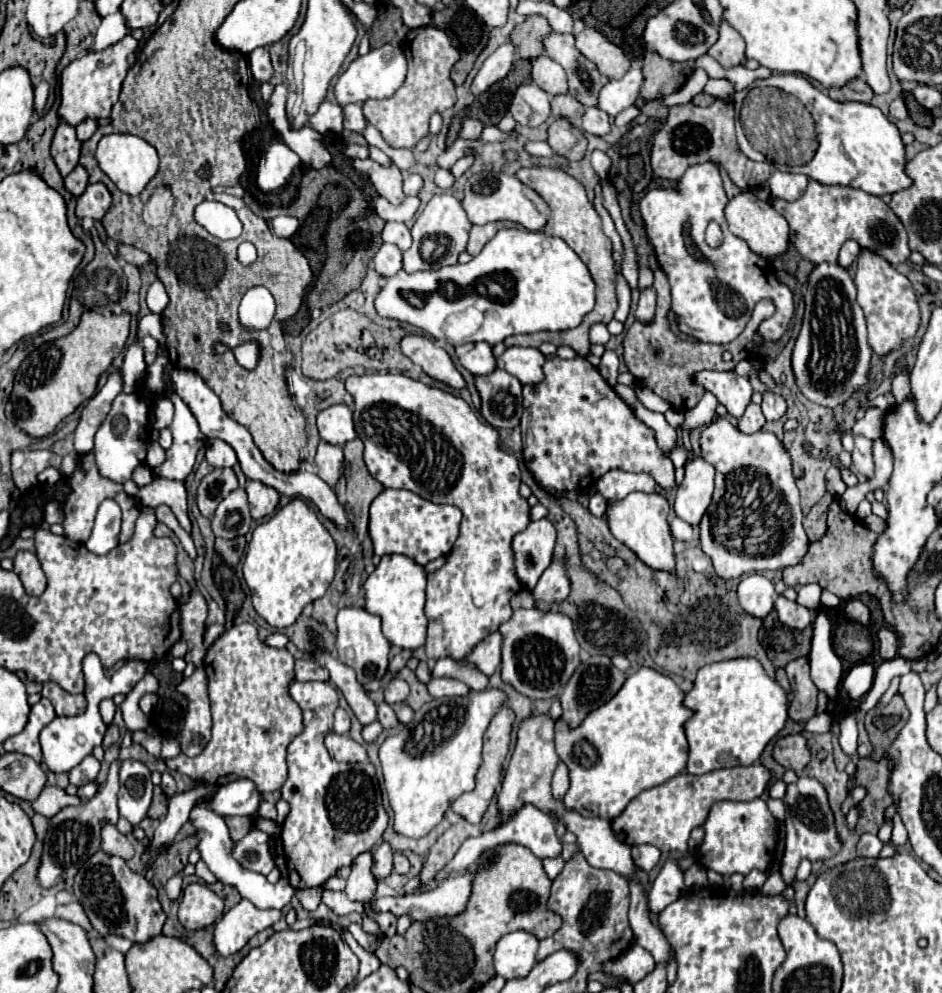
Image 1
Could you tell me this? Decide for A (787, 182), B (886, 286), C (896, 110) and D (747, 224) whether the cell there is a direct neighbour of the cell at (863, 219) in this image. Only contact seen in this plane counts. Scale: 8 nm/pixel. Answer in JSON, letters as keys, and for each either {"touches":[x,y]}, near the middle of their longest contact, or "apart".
{"A":{"touches":[794,199]},"B":{"touches":[879,255]},"C":"apart","D":{"touches":[783,217]}}

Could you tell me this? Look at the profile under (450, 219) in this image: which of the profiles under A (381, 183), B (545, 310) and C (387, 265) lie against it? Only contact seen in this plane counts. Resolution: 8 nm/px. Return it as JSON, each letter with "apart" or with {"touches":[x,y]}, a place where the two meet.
{"A":"apart","B":{"touches":[428,269]},"C":{"touches":[402,259]}}

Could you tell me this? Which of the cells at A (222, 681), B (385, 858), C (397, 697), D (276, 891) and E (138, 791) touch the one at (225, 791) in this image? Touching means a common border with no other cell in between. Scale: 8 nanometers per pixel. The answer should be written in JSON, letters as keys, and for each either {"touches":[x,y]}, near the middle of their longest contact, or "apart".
{"A":{"touches":[240,779]},"B":"apart","C":"apart","D":{"touches":[214,809]},"E":"apart"}

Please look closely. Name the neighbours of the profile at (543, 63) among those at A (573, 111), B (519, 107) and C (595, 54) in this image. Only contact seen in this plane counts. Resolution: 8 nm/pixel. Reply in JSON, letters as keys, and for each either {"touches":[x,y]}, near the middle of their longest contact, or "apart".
{"A":{"touches":[560,93]},"B":{"touches":[541,88]},"C":"apart"}

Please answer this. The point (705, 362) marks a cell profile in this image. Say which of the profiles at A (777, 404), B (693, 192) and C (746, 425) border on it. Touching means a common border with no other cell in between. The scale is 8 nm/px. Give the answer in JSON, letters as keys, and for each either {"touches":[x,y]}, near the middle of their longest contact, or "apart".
{"A":"apart","B":{"touches":[762,319]},"C":"apart"}

